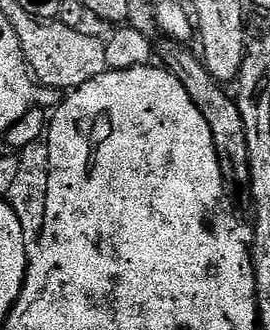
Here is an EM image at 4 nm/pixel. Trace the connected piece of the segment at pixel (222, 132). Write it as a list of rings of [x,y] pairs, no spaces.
[[[161,38],[155,44],[155,56],[179,82],[183,82],[183,90],[191,94],[191,102],[199,106],[199,114],[207,118],[207,126],[211,126],[211,142],[215,142],[215,154],[219,158],[219,170],[223,174],[223,186],[228,203],[234,209],[252,209],[251,198],[251,165],[247,155],[247,137],[243,131],[243,118],[239,115],[239,106],[232,95],[224,92],[222,81],[216,80],[205,68],[202,57],[193,52],[182,41]]]

